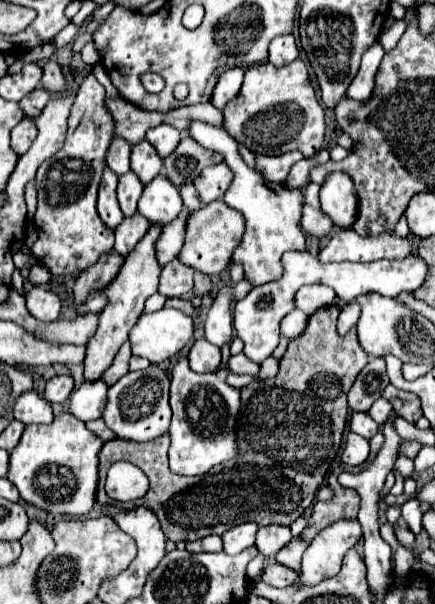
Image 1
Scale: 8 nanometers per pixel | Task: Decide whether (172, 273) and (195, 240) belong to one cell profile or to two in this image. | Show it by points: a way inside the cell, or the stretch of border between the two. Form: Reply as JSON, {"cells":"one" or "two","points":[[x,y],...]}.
{"cells":"two","points":[[178,256],[178,259],[180,259],[180,261],[184,263],[184,265],[189,265],[190,267],[193,267],[195,271]]}

